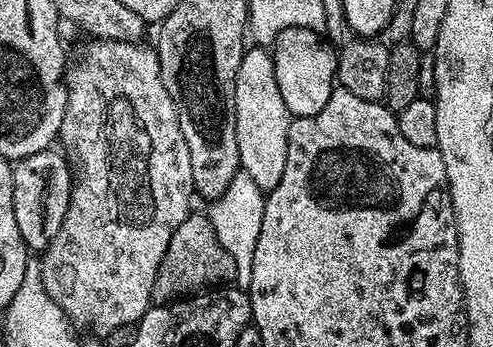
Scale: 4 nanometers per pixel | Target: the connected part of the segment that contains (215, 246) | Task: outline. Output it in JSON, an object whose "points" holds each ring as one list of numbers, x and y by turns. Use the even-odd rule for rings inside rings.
{"points":[[189,212,188,218,178,223,178,231,170,235,170,247,166,247,166,255,162,255,162,267,158,267,158,275,154,275,152,305,167,305,173,301,187,299,201,291,235,282,234,259,230,259,226,247,218,243,207,212,196,212]]}

